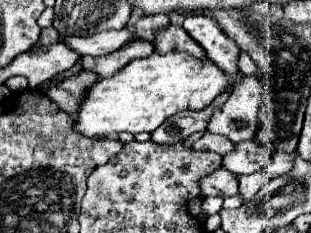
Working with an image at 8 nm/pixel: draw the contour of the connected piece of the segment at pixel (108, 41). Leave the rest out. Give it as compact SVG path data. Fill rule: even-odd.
M121 28L121 30L105 30L105 32L99 32L95 36L89 36L89 38L77 38L77 36L65 38L65 44L69 48L73 48L75 52L79 52L81 56L85 56L85 54L105 56L107 52L115 52L115 50L123 48L131 40L135 40L131 30Z

